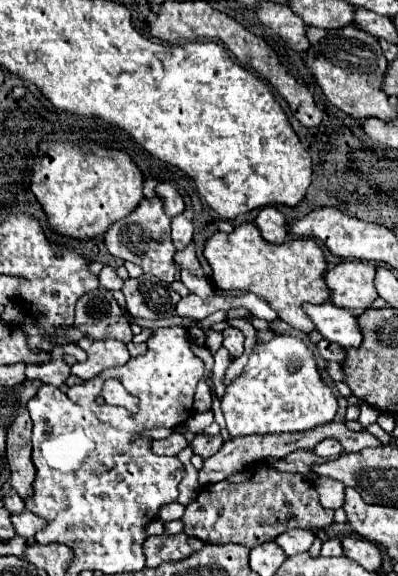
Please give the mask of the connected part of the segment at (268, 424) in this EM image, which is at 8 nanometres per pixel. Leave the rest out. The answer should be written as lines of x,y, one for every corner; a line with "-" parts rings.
275,331
271,341
261,341
253,347
245,371
227,387
221,409
231,437
305,431
333,421
337,413
337,397
321,379
315,355
305,341

